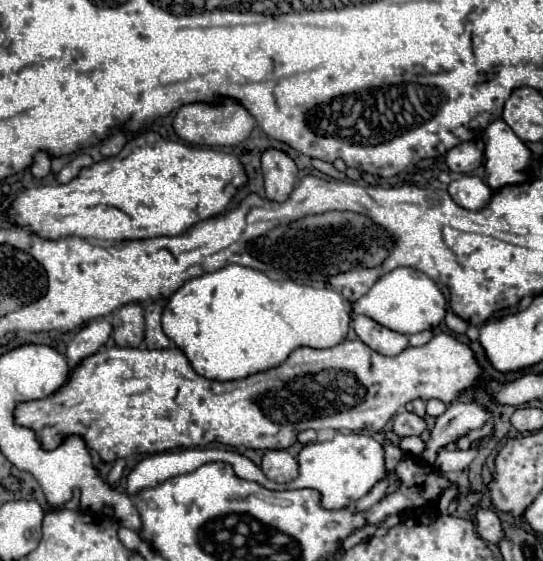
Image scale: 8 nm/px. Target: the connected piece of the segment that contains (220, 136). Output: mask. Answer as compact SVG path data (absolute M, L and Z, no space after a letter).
M230 97L220 99L216 105L208 105L208 103L188 103L182 105L174 117L174 131L178 133L180 139L188 141L188 143L196 143L196 145L238 145L242 143L252 127L254 127L254 117L236 101Z

